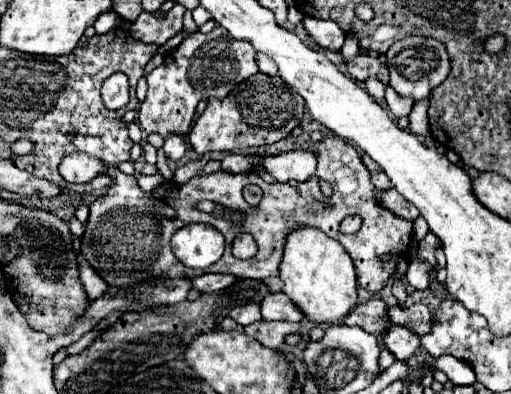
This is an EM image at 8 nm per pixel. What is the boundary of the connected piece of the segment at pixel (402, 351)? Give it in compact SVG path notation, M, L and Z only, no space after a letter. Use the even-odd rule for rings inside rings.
M392 326L390 332L388 332L388 336L382 340L382 344L394 354L394 358L408 360L420 348L420 336L414 334L412 330L408 330L408 328Z

